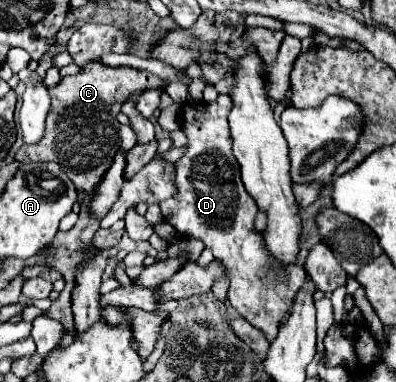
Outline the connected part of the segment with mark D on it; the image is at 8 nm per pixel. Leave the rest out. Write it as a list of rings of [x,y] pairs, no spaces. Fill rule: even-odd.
[[[218,96],[214,102],[198,102],[182,106],[182,132],[186,134],[186,154],[174,162],[176,166],[176,194],[160,202],[164,222],[174,226],[184,238],[204,242],[212,250],[214,260],[220,262],[230,278],[228,300],[238,314],[252,326],[264,332],[270,343],[274,341],[280,322],[292,312],[292,302],[300,286],[304,286],[306,272],[300,264],[288,266],[288,284],[276,282],[274,262],[264,248],[262,234],[254,230],[256,202],[246,192],[240,180],[240,166],[230,148],[228,114],[232,110],[230,96]]]

